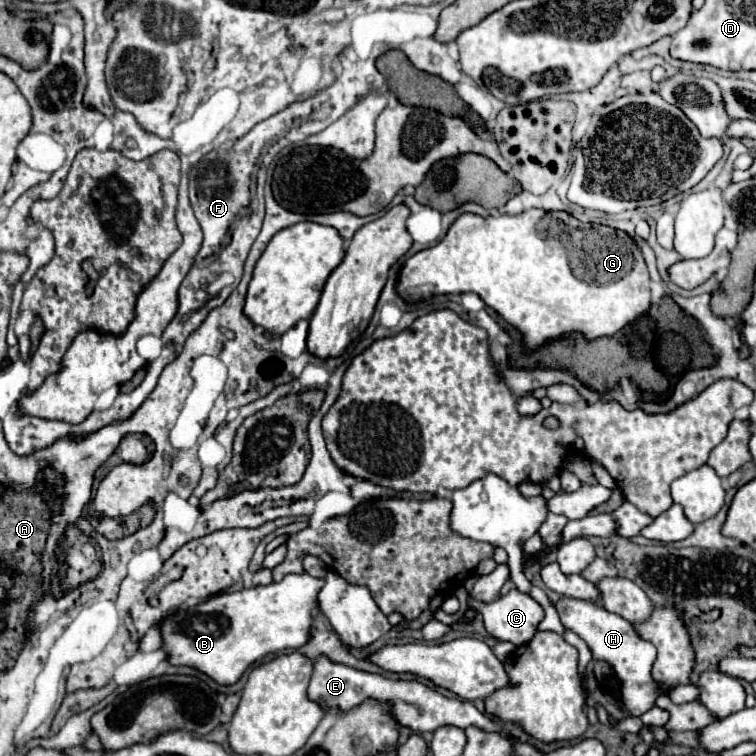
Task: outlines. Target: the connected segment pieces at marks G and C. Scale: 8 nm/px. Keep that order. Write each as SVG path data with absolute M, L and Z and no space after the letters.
M536 207L518 215L480 217L462 213L440 243L406 259L398 277L398 293L406 301L466 291L478 293L488 307L514 325L524 335L530 351L548 339L568 333L582 333L586 339L614 335L650 309L648 267L642 251L628 233L598 223L582 223L566 211L544 211Z
M506 593L492 603L474 603L484 615L486 631L498 641L526 645L544 619L544 609L524 593Z

